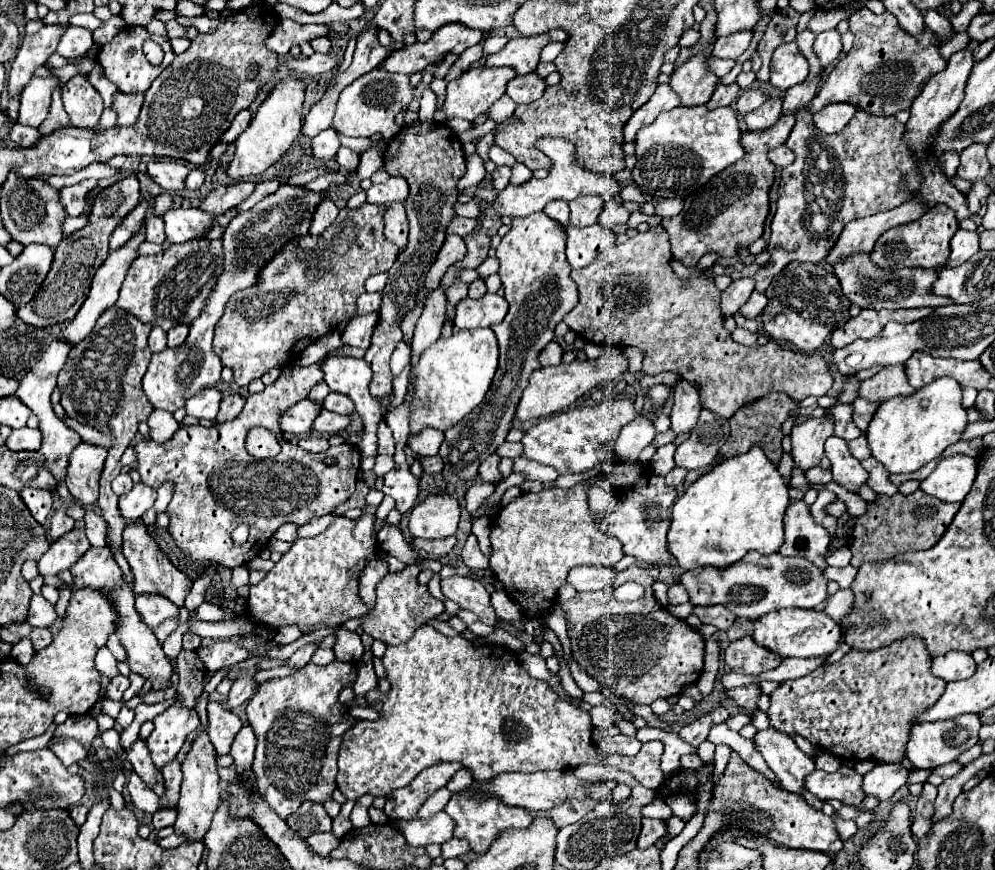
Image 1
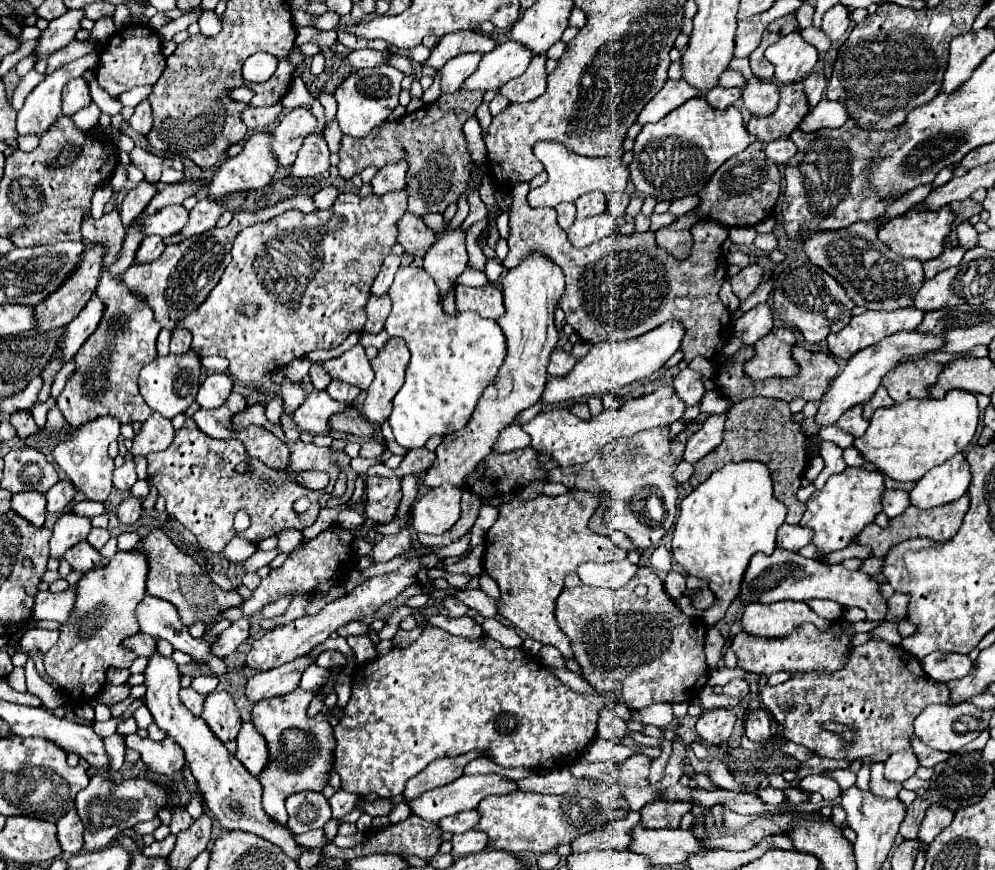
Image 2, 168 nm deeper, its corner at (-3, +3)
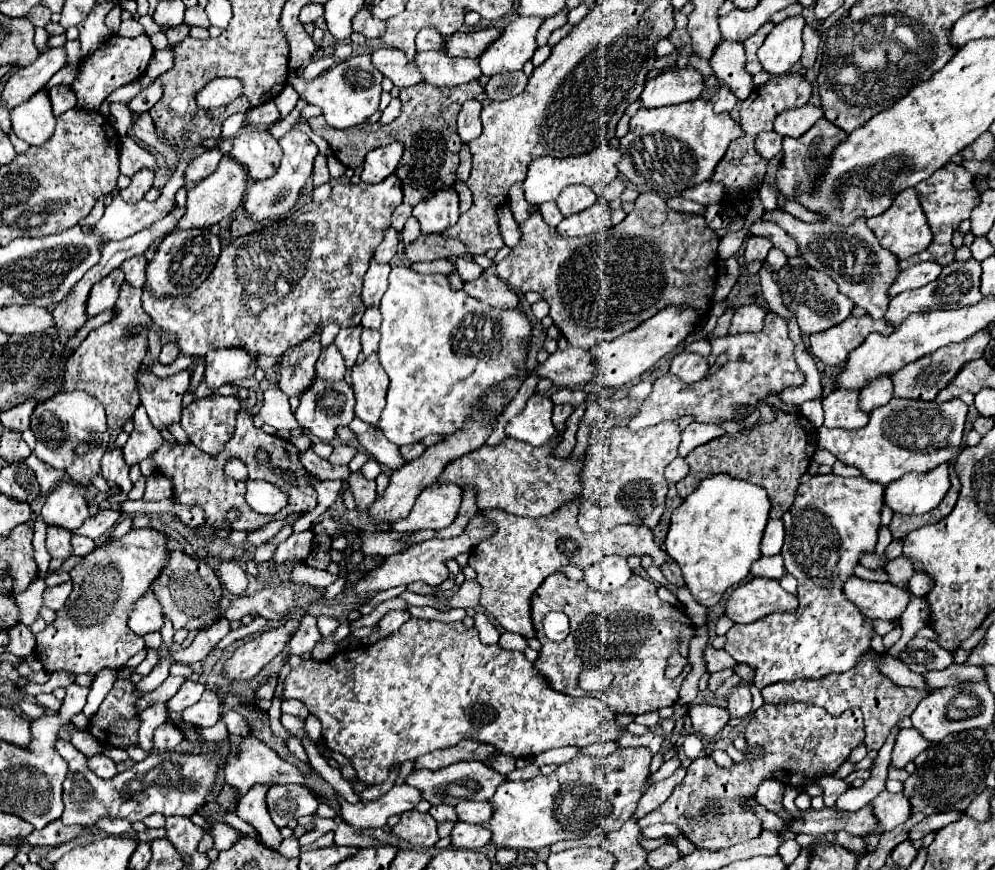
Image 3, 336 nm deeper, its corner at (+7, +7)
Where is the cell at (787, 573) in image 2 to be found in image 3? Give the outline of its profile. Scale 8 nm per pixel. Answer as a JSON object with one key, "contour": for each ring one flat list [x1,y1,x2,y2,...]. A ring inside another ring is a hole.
{"contour":[[856,575,848,577,842,591,846,599,850,599,866,617,878,617,884,621,900,617,910,601,908,591,902,591,890,583,866,581]]}

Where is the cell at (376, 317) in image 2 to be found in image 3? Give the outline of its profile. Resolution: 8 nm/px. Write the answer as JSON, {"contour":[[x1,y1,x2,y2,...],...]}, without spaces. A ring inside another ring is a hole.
{"contour":[[372,259,364,275,364,287,362,287,362,301,366,307,378,307,384,291,388,289,388,273,390,265,380,265]]}

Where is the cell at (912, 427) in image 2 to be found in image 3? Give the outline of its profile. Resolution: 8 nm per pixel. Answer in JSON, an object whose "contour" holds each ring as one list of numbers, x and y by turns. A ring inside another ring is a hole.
{"contour":[[894,397,884,407,872,411,868,425,862,429,846,431,820,427,818,445,834,453,842,463,858,467,866,479,888,485,910,471,924,473,940,463,954,461,960,453,966,413,968,407,962,399,936,403]]}

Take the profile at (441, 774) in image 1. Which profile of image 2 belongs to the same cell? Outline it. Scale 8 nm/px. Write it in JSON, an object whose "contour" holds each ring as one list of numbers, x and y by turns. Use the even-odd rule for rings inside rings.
{"contour":[[470,751,458,757,444,757,444,759,436,759,434,763,430,763,422,773,414,775,414,779,410,779,410,783,406,783,404,795,406,801,422,795,424,791,442,787,446,783,452,783,454,779,458,779,458,775,464,773,464,767,468,761,486,755,484,751]]}

